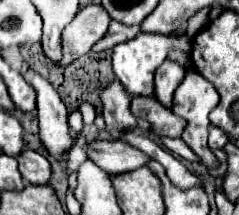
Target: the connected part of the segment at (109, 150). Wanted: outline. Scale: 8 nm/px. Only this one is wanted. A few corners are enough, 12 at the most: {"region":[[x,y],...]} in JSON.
{"region":[[92,141],[86,155],[110,175],[144,167],[126,141]]}

